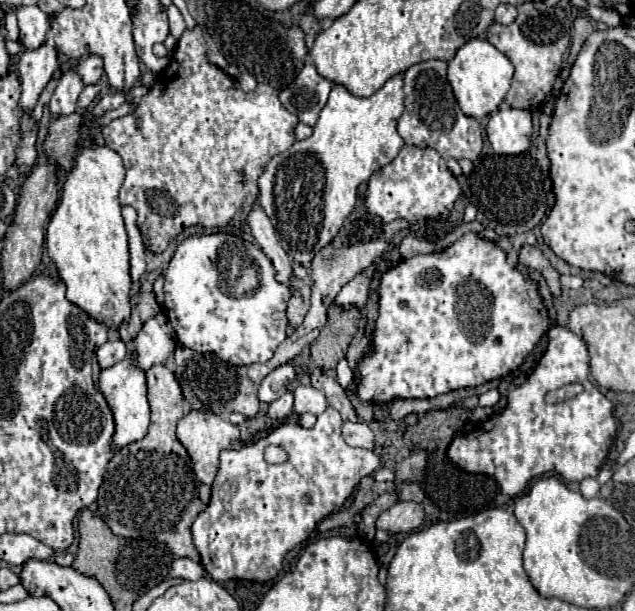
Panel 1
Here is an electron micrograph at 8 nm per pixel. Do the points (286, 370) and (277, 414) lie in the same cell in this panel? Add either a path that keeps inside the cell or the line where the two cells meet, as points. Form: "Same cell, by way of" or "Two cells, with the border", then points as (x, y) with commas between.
Two cells, with the border (267, 406), (274, 402), (274, 400), (280, 398), (282, 394), (285, 394), (292, 387)

